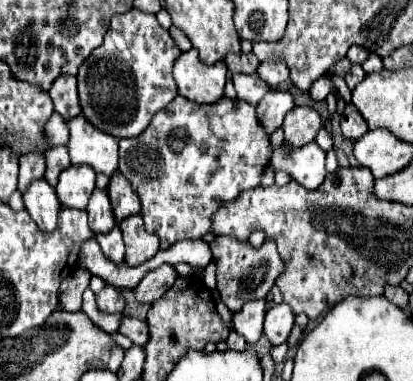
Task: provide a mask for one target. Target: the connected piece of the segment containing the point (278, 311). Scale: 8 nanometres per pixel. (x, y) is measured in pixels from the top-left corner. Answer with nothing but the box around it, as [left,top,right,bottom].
[265,303,295,345]

